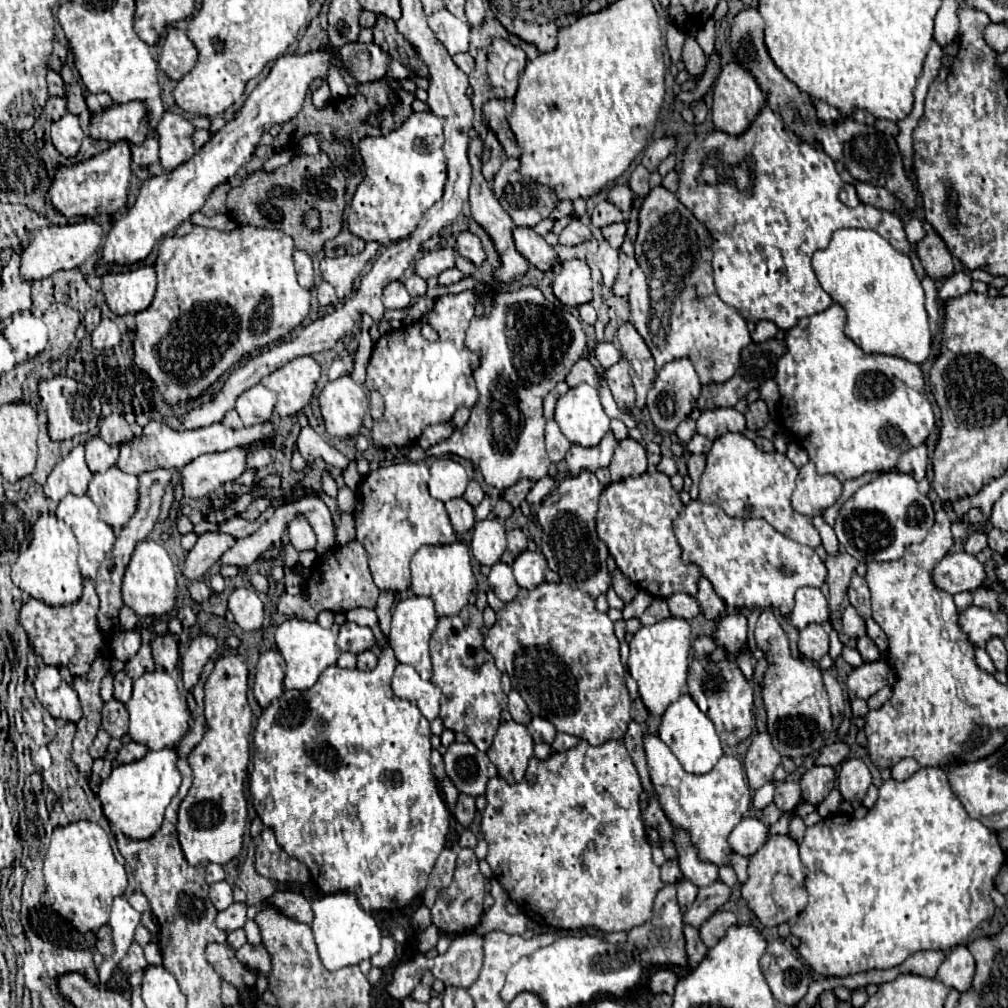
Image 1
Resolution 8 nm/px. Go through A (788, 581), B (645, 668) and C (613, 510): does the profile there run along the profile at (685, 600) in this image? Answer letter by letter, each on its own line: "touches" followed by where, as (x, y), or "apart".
A: apart
B: touches (681, 618)
C: touches (682, 593)

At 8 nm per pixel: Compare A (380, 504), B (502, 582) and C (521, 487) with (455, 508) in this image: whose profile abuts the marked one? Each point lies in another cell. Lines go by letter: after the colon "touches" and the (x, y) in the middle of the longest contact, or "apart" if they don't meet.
A: touches (450, 520)
B: apart
C: apart

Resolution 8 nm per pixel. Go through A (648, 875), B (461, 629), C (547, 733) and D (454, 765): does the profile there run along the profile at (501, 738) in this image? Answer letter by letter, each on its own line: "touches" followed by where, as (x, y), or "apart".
A: touches (516, 781)
B: touches (494, 738)
C: touches (530, 734)
D: touches (492, 763)

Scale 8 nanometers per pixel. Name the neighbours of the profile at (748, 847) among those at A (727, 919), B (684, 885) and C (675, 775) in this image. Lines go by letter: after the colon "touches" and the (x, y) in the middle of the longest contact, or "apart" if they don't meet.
A: apart
B: apart
C: touches (732, 832)

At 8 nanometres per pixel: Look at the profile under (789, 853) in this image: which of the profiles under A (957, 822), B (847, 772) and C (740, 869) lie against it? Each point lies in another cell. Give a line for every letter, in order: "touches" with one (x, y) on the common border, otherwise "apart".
A: touches (801, 882)
B: apart
C: touches (747, 871)

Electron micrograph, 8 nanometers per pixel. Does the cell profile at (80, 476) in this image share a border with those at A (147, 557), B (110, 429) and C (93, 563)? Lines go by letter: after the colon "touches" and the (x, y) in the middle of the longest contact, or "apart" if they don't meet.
A: apart
B: apart
C: touches (70, 493)

